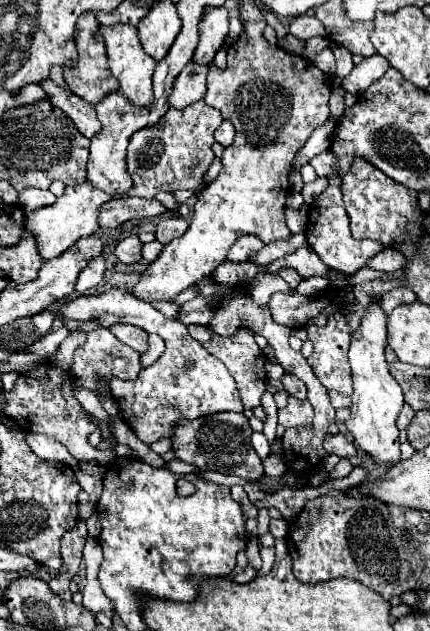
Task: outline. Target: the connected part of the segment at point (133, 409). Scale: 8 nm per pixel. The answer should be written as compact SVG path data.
M108 290L100 296L96 294L84 294L74 300L70 300L62 312L40 312L32 318L36 328L44 334L50 330L54 318L64 318L68 324L88 324L88 330L96 326L112 326L112 324L132 324L146 332L156 332L164 338L166 351L146 370L140 372L140 376L132 382L112 378L112 398L120 406L120 414L124 422L134 430L134 434L146 442L152 444L160 438L170 438L174 432L174 424L180 420L194 420L200 416L210 416L216 412L242 412L242 400L238 396L234 378L226 370L226 366L208 354L188 332L186 326L180 324L174 318L166 318L158 310L154 310L146 300L140 300L138 296L120 292L120 290Z

